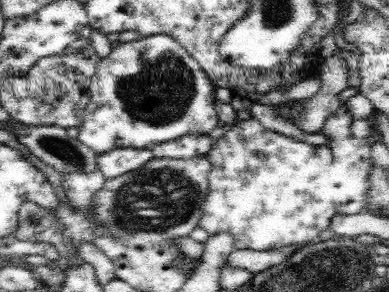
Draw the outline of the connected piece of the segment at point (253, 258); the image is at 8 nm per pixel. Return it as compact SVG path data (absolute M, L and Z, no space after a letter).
M282 247L282 249L276 249L276 251L240 249L228 257L226 264L230 264L230 266L237 265L250 276L269 267L280 265L296 248L298 247Z

